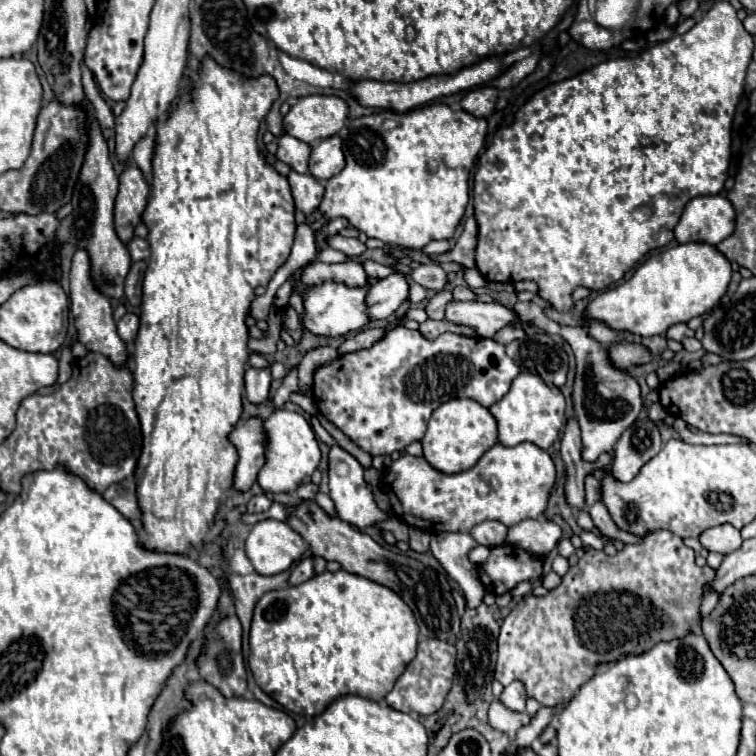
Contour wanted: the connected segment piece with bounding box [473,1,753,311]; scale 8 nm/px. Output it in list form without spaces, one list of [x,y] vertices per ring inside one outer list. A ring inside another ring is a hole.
[[[719,1],[709,13],[697,21],[687,33],[677,35],[669,41],[657,43],[651,49],[641,51],[635,57],[619,57],[611,61],[603,61],[575,77],[551,83],[531,95],[523,107],[515,113],[515,121],[507,127],[501,127],[489,149],[479,157],[475,177],[473,177],[473,205],[475,205],[475,221],[479,225],[479,243],[475,251],[477,269],[487,281],[493,283],[515,283],[523,279],[531,279],[539,285],[539,297],[551,303],[557,311],[573,309],[573,291],[577,287],[589,289],[605,289],[607,285],[623,279],[623,275],[633,269],[645,253],[651,249],[665,247],[673,239],[673,229],[679,223],[679,217],[685,205],[699,195],[715,195],[723,189],[727,181],[729,161],[731,161],[731,123],[735,115],[735,107],[739,105],[739,97],[743,89],[735,87],[735,79],[743,81],[747,65],[751,63],[753,53],[753,37],[745,31],[743,23],[737,19],[737,11],[731,3]],[[503,183],[501,191],[493,193],[493,187]],[[511,209],[511,223],[505,223],[505,213]]]

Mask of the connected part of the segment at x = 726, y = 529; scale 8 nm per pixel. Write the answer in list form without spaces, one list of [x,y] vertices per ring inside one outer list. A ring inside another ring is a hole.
[[[729,523],[711,527],[711,529],[705,529],[699,535],[699,541],[709,551],[717,551],[717,553],[731,553],[731,551],[739,549],[741,543],[743,543],[743,539],[739,535],[739,529],[735,529]]]

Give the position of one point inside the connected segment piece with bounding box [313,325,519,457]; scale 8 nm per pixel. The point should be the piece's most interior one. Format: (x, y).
(382, 397)

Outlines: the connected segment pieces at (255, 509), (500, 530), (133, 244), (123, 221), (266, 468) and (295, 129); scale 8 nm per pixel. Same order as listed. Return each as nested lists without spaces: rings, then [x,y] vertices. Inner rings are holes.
[[[253,495],[247,503],[249,513],[261,513],[261,511],[267,511],[269,507],[271,507],[271,499],[267,495]]]
[[[483,521],[479,525],[475,525],[471,531],[471,537],[479,543],[479,545],[487,545],[487,547],[495,547],[505,543],[507,537],[507,527],[499,521]]]
[[[133,237],[129,243],[127,243],[127,249],[129,249],[129,255],[133,261],[141,261],[141,259],[149,259],[151,251],[149,251],[149,243],[141,237]]]
[[[129,163],[119,175],[119,195],[115,199],[115,231],[123,243],[133,237],[135,227],[141,223],[141,213],[149,199],[149,183],[141,169]]]
[[[275,409],[263,423],[265,435],[267,435],[267,447],[265,447],[265,465],[259,471],[259,485],[265,491],[271,493],[285,493],[297,489],[301,483],[309,483],[311,473],[317,469],[321,451],[319,443],[315,439],[315,433],[309,425],[309,421],[287,409]]]
[[[307,95],[291,107],[283,119],[283,127],[289,135],[313,143],[327,139],[341,131],[349,113],[349,105],[341,97],[333,95]]]

